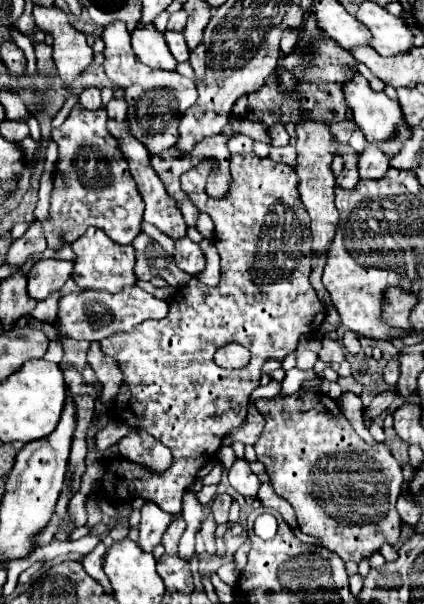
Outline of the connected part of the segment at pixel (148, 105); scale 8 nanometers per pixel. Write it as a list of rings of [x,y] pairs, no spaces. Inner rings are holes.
[[[114,21],[112,25],[106,25],[104,33],[102,33],[102,41],[106,43],[104,71],[106,71],[108,79],[124,91],[124,99],[128,101],[128,125],[132,129],[132,135],[136,135],[136,139],[142,141],[142,145],[150,153],[160,153],[164,149],[170,149],[176,143],[178,125],[176,125],[176,121],[170,121],[166,125],[166,115],[184,113],[188,107],[192,107],[196,103],[198,93],[196,93],[194,81],[186,79],[178,73],[170,73],[170,71],[162,71],[162,69],[148,69],[144,63],[140,63],[138,57],[132,53],[130,31],[126,29],[126,25],[122,21]],[[166,97],[174,97],[176,107],[178,107],[176,111],[168,111],[168,107],[172,105],[172,99],[168,99],[168,103],[166,103]]]

